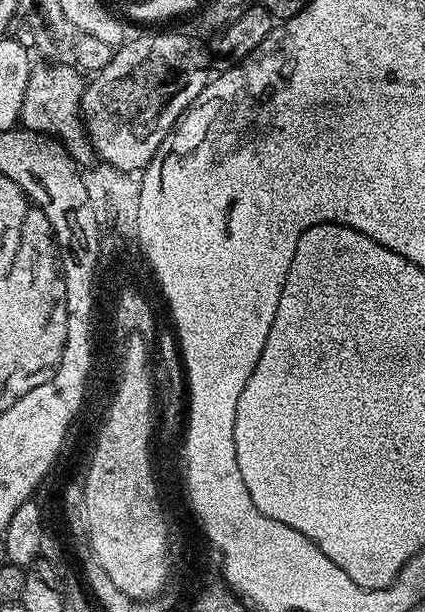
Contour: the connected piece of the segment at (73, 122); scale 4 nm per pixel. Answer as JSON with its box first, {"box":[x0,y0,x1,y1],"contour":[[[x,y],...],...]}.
{"box":[19,64,97,168],"contour":[[[57,64],[32,65],[29,84],[25,84],[25,100],[21,100],[19,122],[22,129],[35,130],[39,134],[48,134],[71,153],[74,162],[87,168],[97,155],[91,145],[90,136],[82,116],[82,94],[85,78],[74,65],[53,66]]]}

